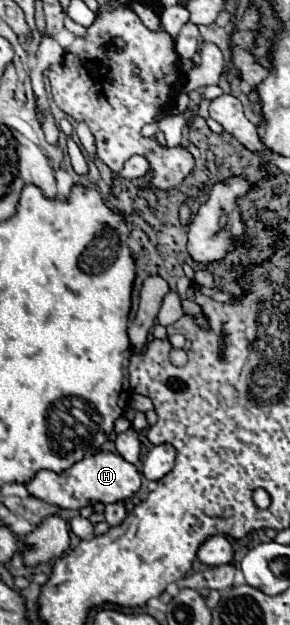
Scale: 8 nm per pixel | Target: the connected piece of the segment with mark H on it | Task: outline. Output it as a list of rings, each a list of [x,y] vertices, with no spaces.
[[[93,453],[89,457],[83,457],[79,463],[75,463],[61,475],[49,469],[41,469],[29,483],[25,483],[25,487],[33,497],[59,509],[81,509],[89,503],[95,505],[99,501],[101,503],[127,501],[141,487],[141,475],[137,467],[125,461],[119,453]]]

